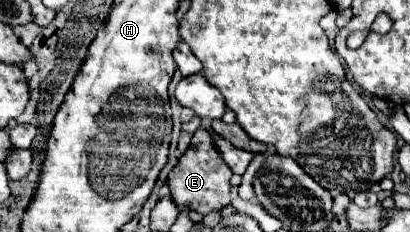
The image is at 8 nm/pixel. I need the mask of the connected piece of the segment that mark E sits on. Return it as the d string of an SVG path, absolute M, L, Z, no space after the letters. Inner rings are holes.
M201 126L195 132L191 146L179 158L177 166L169 172L169 178L167 178L175 204L189 206L189 208L197 210L199 214L209 214L211 210L221 210L221 208L229 206L229 200L231 200L229 198L229 192L231 192L229 178L233 176L233 172L221 160L221 154L217 154L217 148L213 148L213 136L209 136L209 132L211 130L207 126Z

